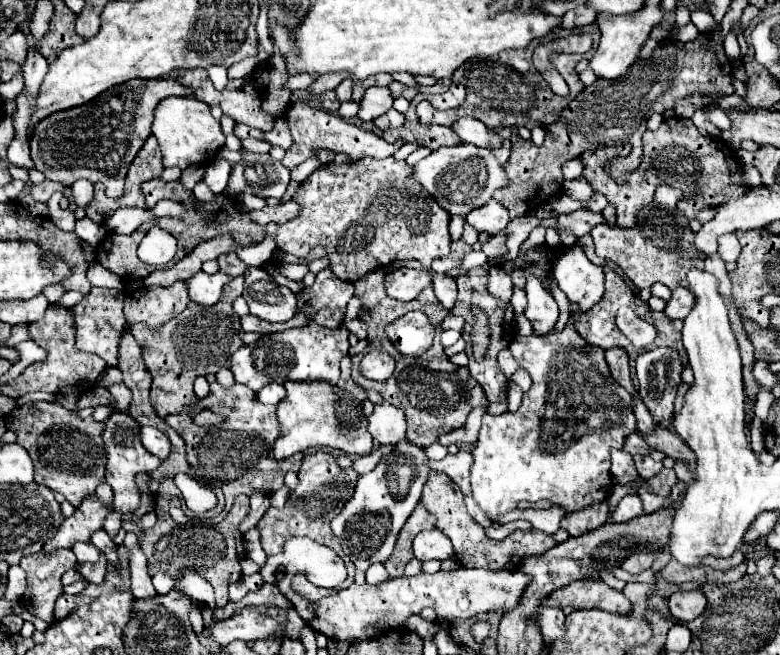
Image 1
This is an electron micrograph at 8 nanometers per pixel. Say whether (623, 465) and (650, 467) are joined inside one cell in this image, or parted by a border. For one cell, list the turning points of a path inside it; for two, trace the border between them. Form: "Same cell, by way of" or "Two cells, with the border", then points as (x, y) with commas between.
Two cells, with the border (633, 456), (636, 471), (638, 472), (640, 478)

